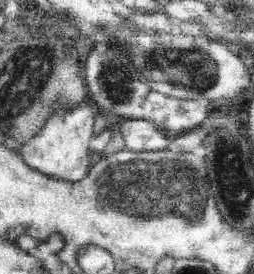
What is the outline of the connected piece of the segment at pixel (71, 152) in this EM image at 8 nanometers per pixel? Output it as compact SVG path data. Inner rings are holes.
M90 103L66 109L56 107L46 119L43 129L35 135L19 154L30 168L46 177L61 181L76 182L84 178L94 160L88 154L93 136L94 119L97 110Z

